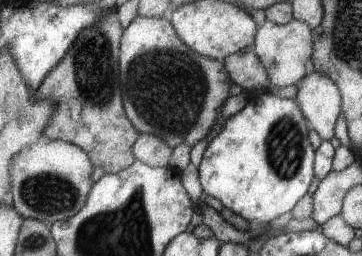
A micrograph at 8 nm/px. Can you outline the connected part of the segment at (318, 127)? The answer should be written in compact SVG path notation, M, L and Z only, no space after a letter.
M314 71L299 81L296 101L300 103L303 114L311 123L312 130L316 130L323 141L330 141L334 136L335 122L341 113L342 97L336 83L325 74Z

